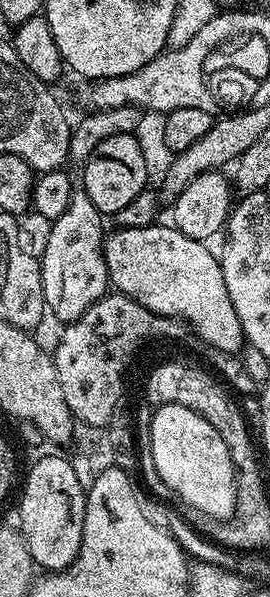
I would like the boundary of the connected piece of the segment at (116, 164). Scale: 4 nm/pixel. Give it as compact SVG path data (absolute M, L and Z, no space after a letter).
M137 134L108 137L100 141L96 149L92 149L88 161L81 164L81 190L85 191L88 201L96 205L103 217L115 217L120 209L131 204L138 194L147 190L146 178L150 171L146 168L146 155L138 144L138 138Z

